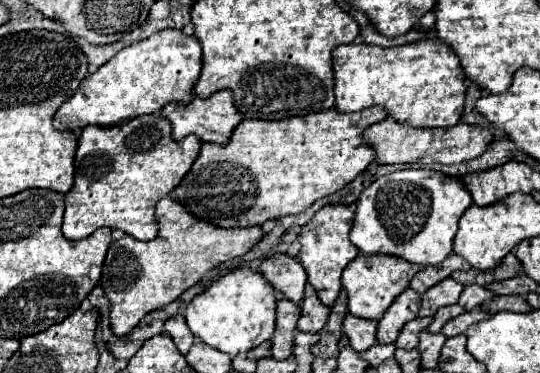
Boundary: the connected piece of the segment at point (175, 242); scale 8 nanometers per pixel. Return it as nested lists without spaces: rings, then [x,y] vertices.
[[[166,196],[158,202],[156,216],[160,232],[154,240],[140,242],[132,236],[124,236],[112,242],[106,254],[100,286],[112,302],[110,324],[116,336],[126,336],[148,312],[174,302],[208,270],[226,260],[234,260],[246,254],[264,238],[260,226],[220,228],[206,224],[204,220],[196,218],[186,206],[180,206],[172,196]]]

